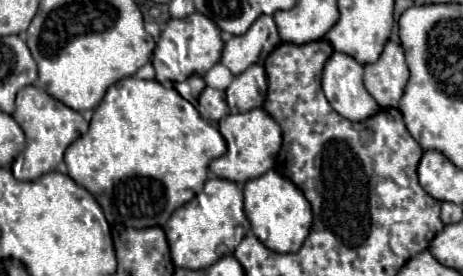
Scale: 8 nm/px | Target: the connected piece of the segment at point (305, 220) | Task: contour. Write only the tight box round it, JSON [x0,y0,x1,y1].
[244,171,312,253]

